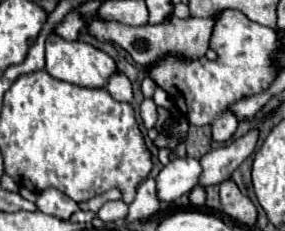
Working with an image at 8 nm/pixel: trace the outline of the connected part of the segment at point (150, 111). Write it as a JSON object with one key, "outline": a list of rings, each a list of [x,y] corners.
{"outline":[[[145,99],[141,103],[141,119],[143,119],[145,129],[155,127],[155,123],[157,123],[157,105],[153,103],[153,99]]]}

